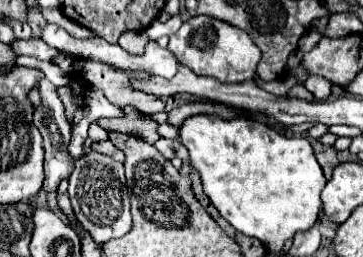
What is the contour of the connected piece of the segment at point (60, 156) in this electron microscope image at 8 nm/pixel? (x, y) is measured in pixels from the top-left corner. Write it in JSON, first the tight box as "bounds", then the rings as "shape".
{"bounds":[33,79,73,193],"shape":[[[41,79],[39,93],[41,93],[41,105],[35,107],[33,121],[35,121],[35,127],[43,135],[43,149],[45,149],[45,183],[43,183],[43,189],[49,193],[49,191],[57,191],[59,183],[63,179],[67,179],[73,171],[73,157],[67,151],[69,137],[71,137],[71,125],[65,117],[65,107],[57,95],[55,85],[51,85],[51,81],[47,81],[47,79]]]}

